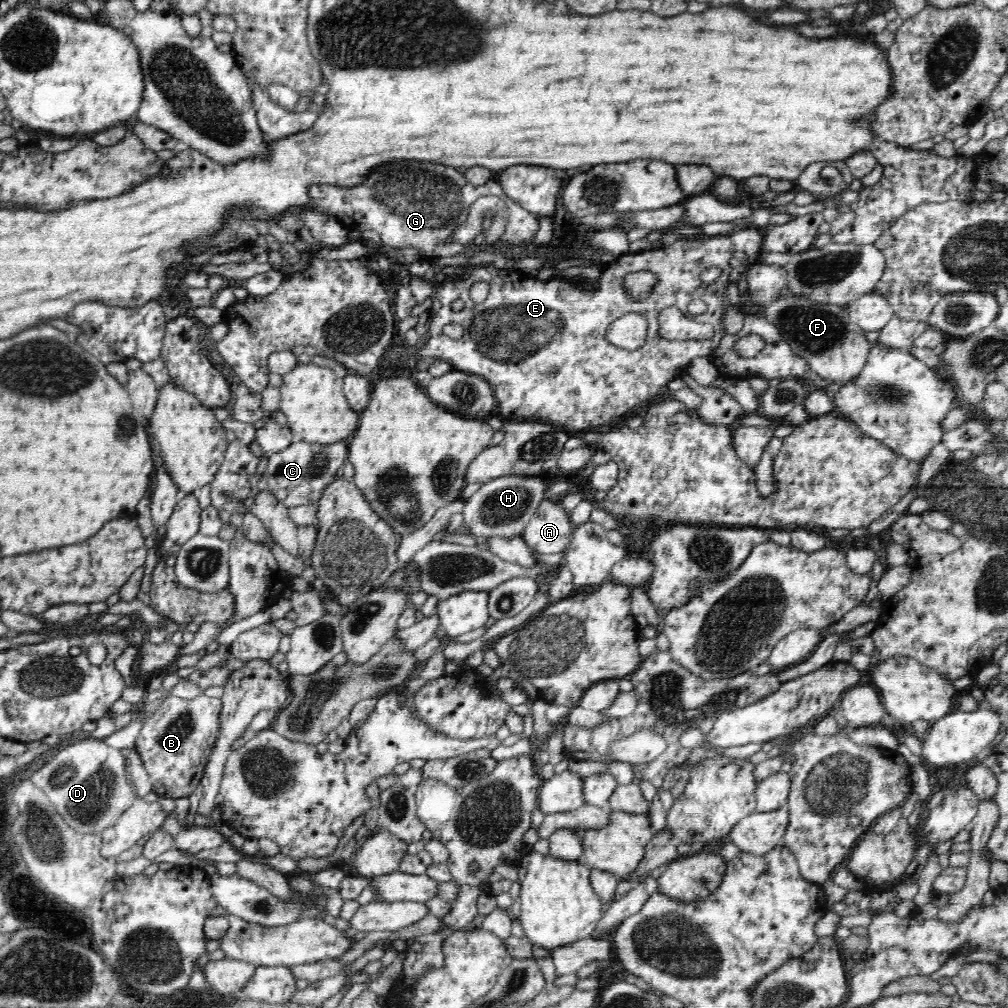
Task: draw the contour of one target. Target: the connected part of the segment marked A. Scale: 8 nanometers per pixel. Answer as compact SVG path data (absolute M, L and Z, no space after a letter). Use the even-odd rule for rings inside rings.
M547 498L530 518L520 536L532 552L564 553L572 541L573 528L570 513L562 508L560 501L551 502Z

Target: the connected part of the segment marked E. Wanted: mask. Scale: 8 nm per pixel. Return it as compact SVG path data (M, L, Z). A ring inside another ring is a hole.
M726 235L699 237L688 239L680 237L670 246L662 249L654 247L641 253L626 253L603 266L599 282L600 286L593 292L582 290L579 285L566 284L560 278L549 278L547 281L524 276L524 274L509 269L496 269L494 266L477 266L468 272L465 279L450 281L440 278L436 285L434 297L440 301L440 309L430 312L430 326L424 338L420 338L413 348L400 337L398 342L387 348L381 358L382 368L394 368L402 364L402 358L411 356L416 362L424 362L428 358L436 358L450 363L454 370L472 374L483 378L494 391L497 400L496 413L506 423L509 422L539 422L549 423L571 433L592 426L602 426L612 422L614 418L630 412L634 406L646 402L651 396L656 396L663 386L671 380L682 378L688 372L691 362L698 357L713 357L714 350L723 340L725 327L723 317L727 305L726 288L730 280L732 265L730 260L734 256L735 246ZM710 266L722 268L721 275L712 283L706 284L700 279L700 273ZM649 270L659 275L659 279L652 287L652 292L646 300L637 302L631 300L624 289L624 274ZM484 280L488 282L490 294L484 302L476 303L470 298L473 284ZM698 299L706 303L707 310L694 316L696 322L711 324L713 335L702 341L688 339L685 341L669 341L658 333L658 314L663 307L679 307L685 309L692 300ZM462 300L464 308L454 311L450 303ZM626 312L640 312L647 318L648 328L646 342L635 351L629 351L614 346L605 337L605 330L611 322L618 320ZM446 324L461 324L465 330L464 336L458 339L448 337L442 331Z

